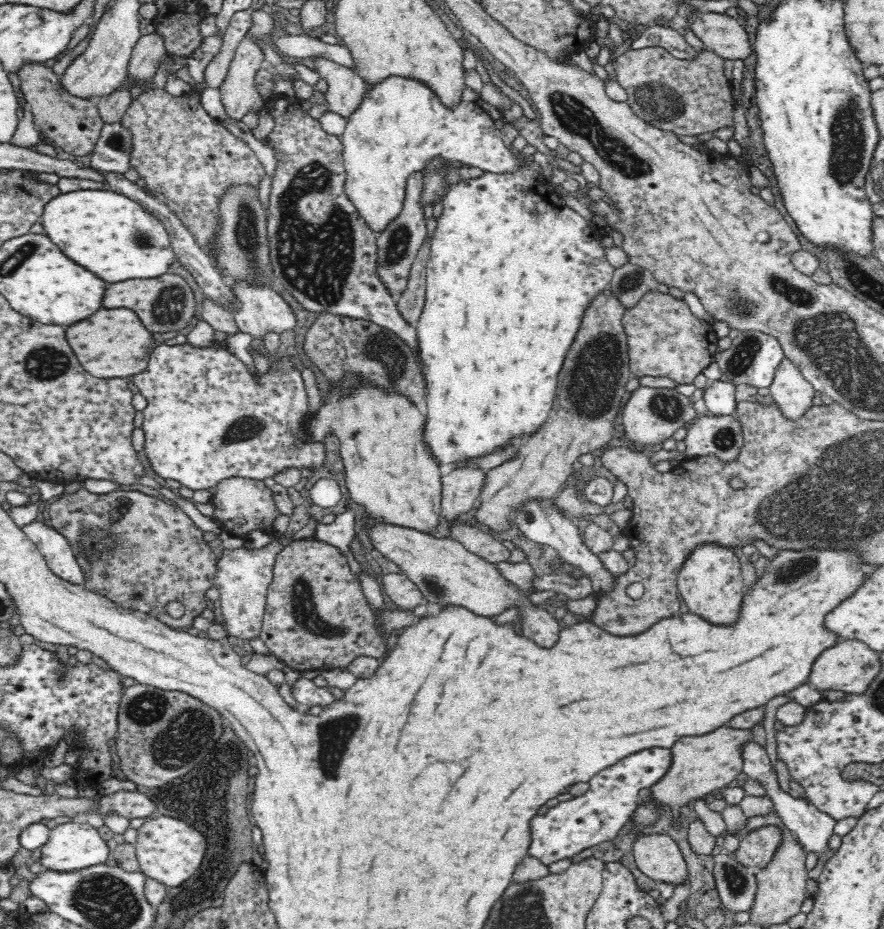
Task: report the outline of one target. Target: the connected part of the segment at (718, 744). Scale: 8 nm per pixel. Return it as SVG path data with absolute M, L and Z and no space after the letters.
M722 726L712 734L704 734L698 738L680 738L671 748L672 763L668 772L652 788L654 798L668 804L672 812L678 812L682 804L688 800L700 798L710 790L731 786L736 776L743 772L744 758L742 748L754 741L752 729L730 728Z

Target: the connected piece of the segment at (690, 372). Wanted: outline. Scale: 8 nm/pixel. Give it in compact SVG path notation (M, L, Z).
M646 292L636 306L626 308L623 312L623 327L627 338L628 362L634 377L653 376L669 378L675 384L693 384L694 379L702 374L718 352L718 336L713 323L698 318L686 301L662 292Z

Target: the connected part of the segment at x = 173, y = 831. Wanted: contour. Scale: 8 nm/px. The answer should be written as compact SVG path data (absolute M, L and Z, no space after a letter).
M155 815L137 828L135 853L140 872L167 887L176 888L186 882L197 872L206 852L206 840L200 831L178 818Z

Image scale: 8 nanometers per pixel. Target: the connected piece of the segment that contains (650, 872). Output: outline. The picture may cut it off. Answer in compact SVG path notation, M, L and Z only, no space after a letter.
M666 834L642 835L630 843L629 849L640 872L654 881L680 883L687 874L686 862L678 843Z

